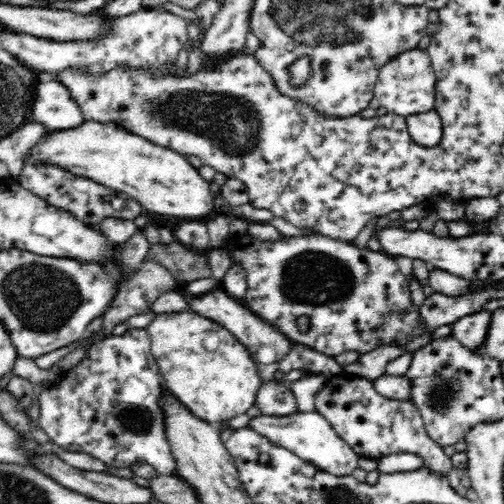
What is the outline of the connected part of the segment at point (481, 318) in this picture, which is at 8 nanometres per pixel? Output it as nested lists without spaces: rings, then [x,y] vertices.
[[[480,311],[463,316],[452,323],[451,336],[460,341],[466,348],[477,351],[486,340],[486,333],[491,321],[490,311]]]

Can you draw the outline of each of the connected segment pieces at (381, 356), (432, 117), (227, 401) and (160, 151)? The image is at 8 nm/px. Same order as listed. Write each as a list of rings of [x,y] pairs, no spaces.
[[[380,345],[370,352],[361,354],[356,362],[344,363],[343,370],[351,375],[374,381],[384,374],[388,362],[404,353],[406,349],[402,345]]]
[[[435,109],[417,115],[405,117],[407,131],[414,143],[422,147],[434,147],[440,144],[443,126],[440,115]]]
[[[192,310],[156,315],[146,327],[165,386],[198,419],[218,425],[255,404],[263,380],[250,351],[220,323]]]
[[[92,120],[76,128],[48,132],[23,158],[25,164],[53,164],[114,190],[129,194],[154,217],[166,214],[205,222],[220,213],[213,205],[215,187],[206,181],[186,156],[160,147],[116,125]]]

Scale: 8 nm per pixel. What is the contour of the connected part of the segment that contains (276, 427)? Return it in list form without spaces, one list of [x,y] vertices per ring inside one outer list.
[[[296,412],[289,415],[258,415],[252,417],[247,426],[268,438],[274,444],[280,444],[294,452],[296,456],[307,460],[320,471],[326,471],[330,475],[346,476],[352,474],[358,468],[358,460],[361,455],[356,454],[352,447],[342,440],[332,425],[321,415],[312,412]]]

